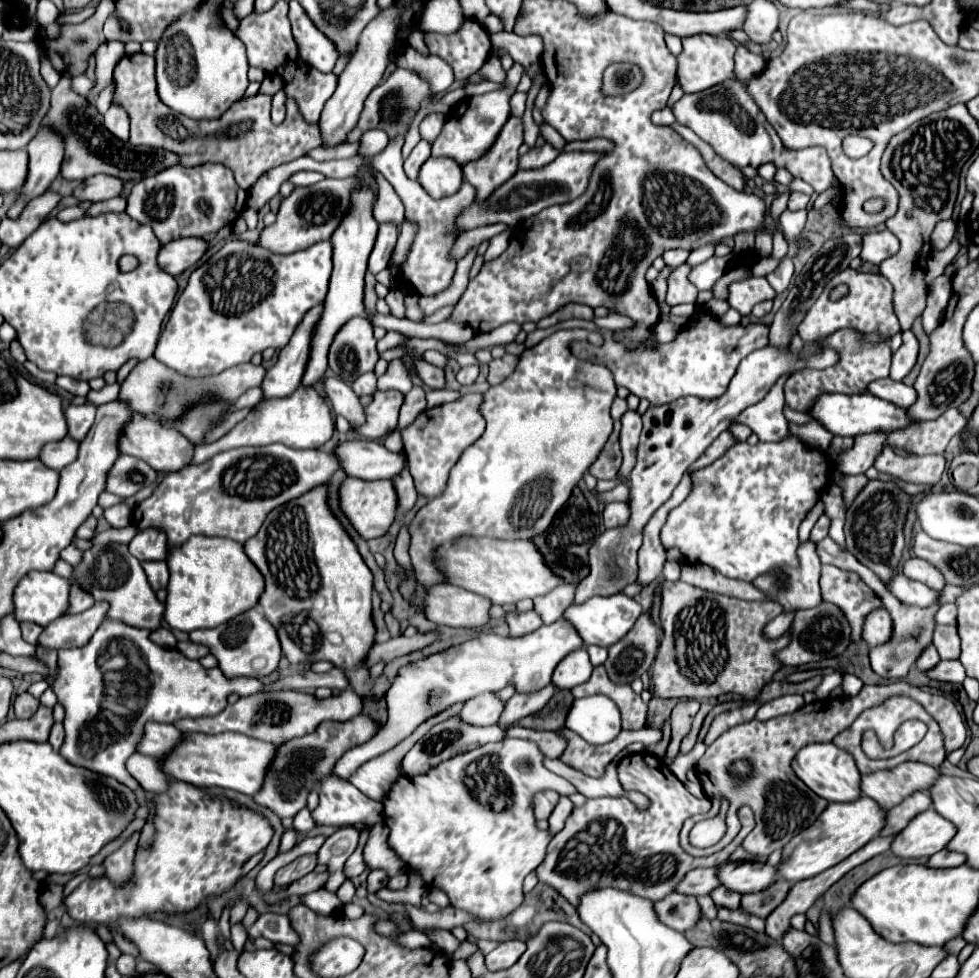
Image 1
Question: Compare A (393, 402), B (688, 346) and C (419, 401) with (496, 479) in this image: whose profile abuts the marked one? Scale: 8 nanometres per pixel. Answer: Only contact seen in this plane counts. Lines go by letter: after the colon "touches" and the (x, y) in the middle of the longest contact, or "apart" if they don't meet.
A: apart
B: touches (591, 343)
C: apart

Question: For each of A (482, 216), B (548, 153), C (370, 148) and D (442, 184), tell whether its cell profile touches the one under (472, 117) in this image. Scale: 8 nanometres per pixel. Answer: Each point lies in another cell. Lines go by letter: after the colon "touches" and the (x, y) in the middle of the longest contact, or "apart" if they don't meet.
A: apart
B: apart
C: apart
D: touches (450, 158)

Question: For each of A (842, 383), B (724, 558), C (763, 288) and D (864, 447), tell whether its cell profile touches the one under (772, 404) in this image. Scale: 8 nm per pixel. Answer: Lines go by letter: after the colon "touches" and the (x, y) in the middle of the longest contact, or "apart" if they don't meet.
A: touches (782, 390)
B: touches (774, 441)
C: apart
D: apart

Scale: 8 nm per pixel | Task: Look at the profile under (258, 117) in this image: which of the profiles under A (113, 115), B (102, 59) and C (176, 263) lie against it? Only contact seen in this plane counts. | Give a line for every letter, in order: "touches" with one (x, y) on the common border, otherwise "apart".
A: touches (128, 116)
B: touches (115, 66)
C: apart

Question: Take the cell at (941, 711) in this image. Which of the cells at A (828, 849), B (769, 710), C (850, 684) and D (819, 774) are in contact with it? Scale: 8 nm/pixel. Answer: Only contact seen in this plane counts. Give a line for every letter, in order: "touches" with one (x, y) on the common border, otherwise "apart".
A: touches (806, 827)
B: touches (778, 716)
C: touches (856, 695)
D: touches (800, 778)

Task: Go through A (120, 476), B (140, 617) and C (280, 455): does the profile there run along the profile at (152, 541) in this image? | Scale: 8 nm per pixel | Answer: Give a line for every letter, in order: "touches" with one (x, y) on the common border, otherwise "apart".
A: apart
B: touches (132, 554)
C: touches (160, 530)

